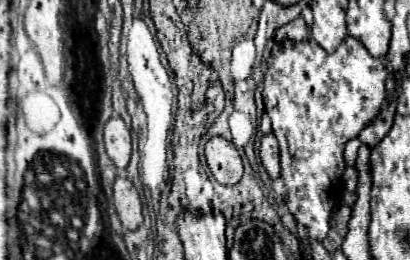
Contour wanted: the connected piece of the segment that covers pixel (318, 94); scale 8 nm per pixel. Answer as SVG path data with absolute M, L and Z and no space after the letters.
M348 36L332 54L320 48L316 42L294 42L284 40L272 46L270 56L266 60L268 70L264 74L264 108L272 120L272 134L280 144L280 162L282 162L282 182L286 188L284 202L298 222L304 226L310 238L324 240L328 234L328 220L334 206L340 202L342 194L342 172L344 164L344 148L356 138L362 128L378 120L380 108L386 98L384 80L386 80L386 58L374 58L370 52L356 40Z

